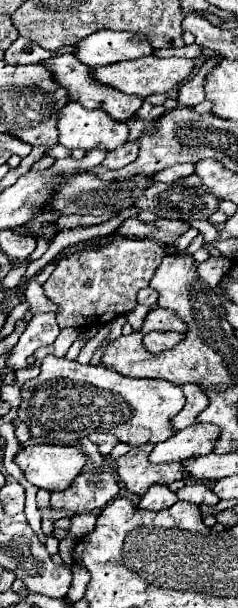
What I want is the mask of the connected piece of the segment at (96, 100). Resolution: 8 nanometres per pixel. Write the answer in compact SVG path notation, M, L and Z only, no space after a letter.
M56 55L52 59L48 59L52 63L52 67L56 67L56 79L60 79L60 83L64 83L64 87L68 87L68 91L72 91L72 95L76 95L76 101L80 101L86 109L102 109L104 113L108 113L114 121L130 121L136 117L136 111L142 107L142 99L140 97L132 97L126 93L120 93L114 87L102 85L98 79L92 77L94 69L86 67L84 63L80 63L74 55Z

